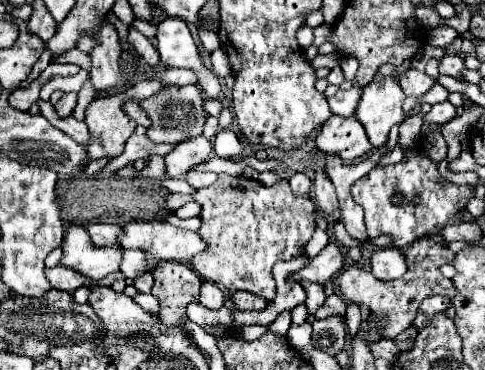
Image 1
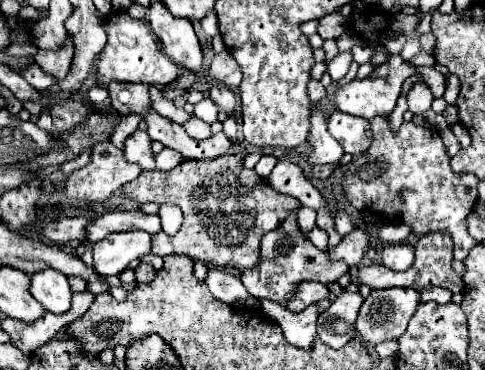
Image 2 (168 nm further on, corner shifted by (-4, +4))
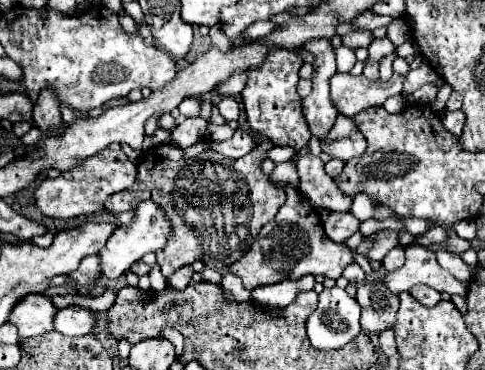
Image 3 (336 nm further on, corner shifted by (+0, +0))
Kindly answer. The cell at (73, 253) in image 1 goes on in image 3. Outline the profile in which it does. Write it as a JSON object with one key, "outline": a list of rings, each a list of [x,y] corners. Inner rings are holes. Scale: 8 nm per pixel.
{"outline":[[[143,201],[143,203],[139,203],[133,213],[135,213],[133,221],[129,225],[119,225],[113,231],[113,235],[109,237],[107,245],[103,247],[103,253],[99,253],[103,275],[109,277],[109,279],[121,277],[145,253],[157,253],[157,251],[161,251],[167,245],[167,241],[171,239],[171,223],[169,223],[165,211],[155,201]]]}

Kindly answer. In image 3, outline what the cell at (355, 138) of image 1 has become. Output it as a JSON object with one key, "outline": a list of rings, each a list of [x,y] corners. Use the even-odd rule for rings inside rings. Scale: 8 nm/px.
{"outline":[[[337,115],[335,125],[329,129],[327,137],[321,141],[323,153],[341,161],[349,161],[353,157],[363,155],[365,147],[367,147],[365,137],[357,129],[355,121],[343,115]]]}

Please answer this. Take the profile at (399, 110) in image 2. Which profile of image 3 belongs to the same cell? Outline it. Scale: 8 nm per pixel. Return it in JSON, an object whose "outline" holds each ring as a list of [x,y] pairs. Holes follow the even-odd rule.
{"outline":[[[423,63],[419,69],[407,73],[405,83],[403,83],[403,93],[411,95],[413,91],[417,91],[417,89],[419,89],[421,85],[425,85],[425,83],[431,83],[431,85],[437,87],[437,77],[439,77],[439,75],[437,75],[427,63]]]}

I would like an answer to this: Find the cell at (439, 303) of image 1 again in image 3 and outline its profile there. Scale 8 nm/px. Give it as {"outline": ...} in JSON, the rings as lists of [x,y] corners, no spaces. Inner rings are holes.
{"outline":[[[415,285],[409,293],[411,293],[411,297],[415,301],[419,301],[425,307],[433,307],[433,305],[437,305],[441,301],[441,295],[435,289],[427,287],[427,285]]]}

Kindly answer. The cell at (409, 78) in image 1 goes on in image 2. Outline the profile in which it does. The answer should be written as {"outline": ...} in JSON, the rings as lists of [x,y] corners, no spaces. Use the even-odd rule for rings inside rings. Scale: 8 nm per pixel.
{"outline":[[[419,79],[419,81],[415,81],[415,83],[411,85],[411,89],[407,91],[405,99],[407,99],[409,111],[413,111],[415,115],[419,115],[419,113],[423,113],[423,111],[431,109],[433,93],[431,93],[429,85],[427,85],[423,79]]]}

